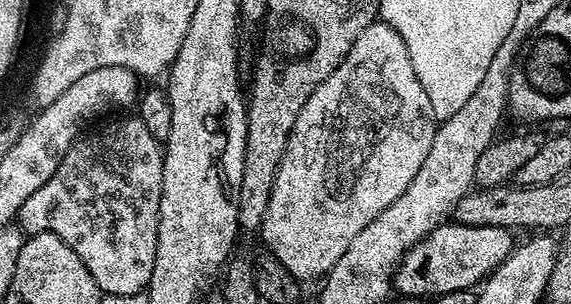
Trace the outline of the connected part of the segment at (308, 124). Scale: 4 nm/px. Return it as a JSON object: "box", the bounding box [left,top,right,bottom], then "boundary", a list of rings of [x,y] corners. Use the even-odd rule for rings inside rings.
{"box":[260,21,439,281],"boundary":[[[381,21],[368,25],[356,37],[342,64],[314,90],[304,109],[300,109],[300,117],[296,117],[263,217],[260,238],[266,242],[265,250],[275,255],[297,281],[321,280],[340,261],[352,237],[368,221],[376,221],[412,184],[439,124],[432,113],[432,101],[428,101],[420,77],[412,69],[412,57],[408,57],[408,45],[404,45],[400,33]]]}

